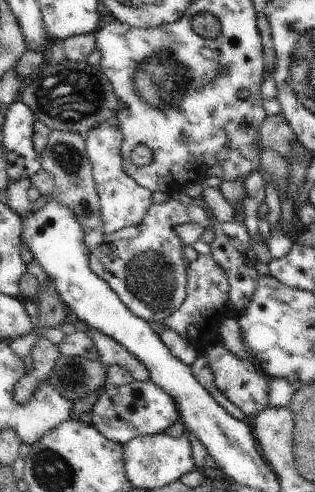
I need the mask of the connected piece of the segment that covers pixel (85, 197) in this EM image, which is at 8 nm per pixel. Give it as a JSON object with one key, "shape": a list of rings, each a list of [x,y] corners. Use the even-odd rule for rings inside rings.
{"shape":[[[50,131],[44,151],[40,156],[42,168],[53,175],[55,184],[49,197],[68,206],[84,232],[102,226],[100,202],[92,175],[92,162],[86,151],[83,134],[65,131]]]}

